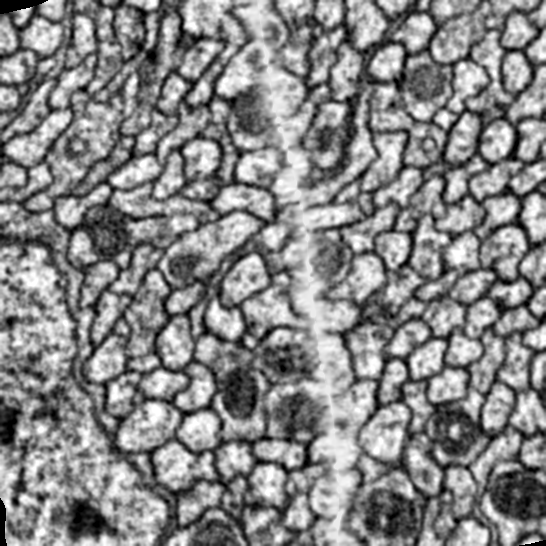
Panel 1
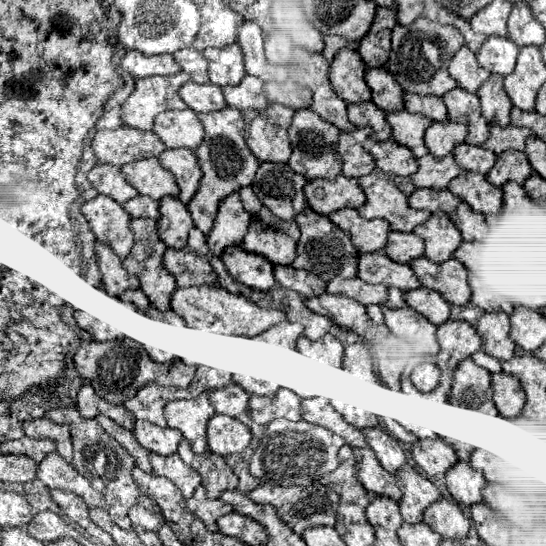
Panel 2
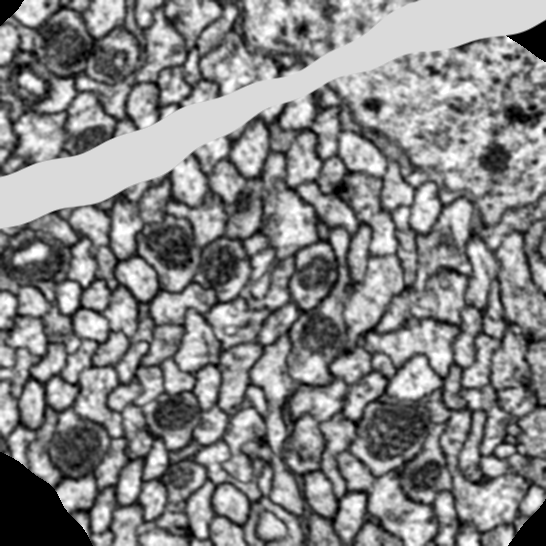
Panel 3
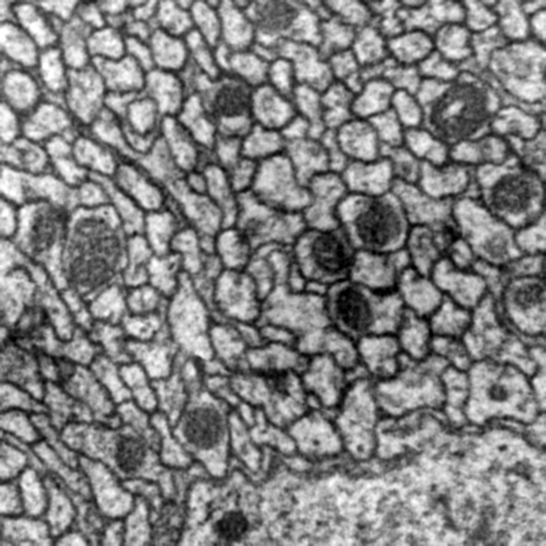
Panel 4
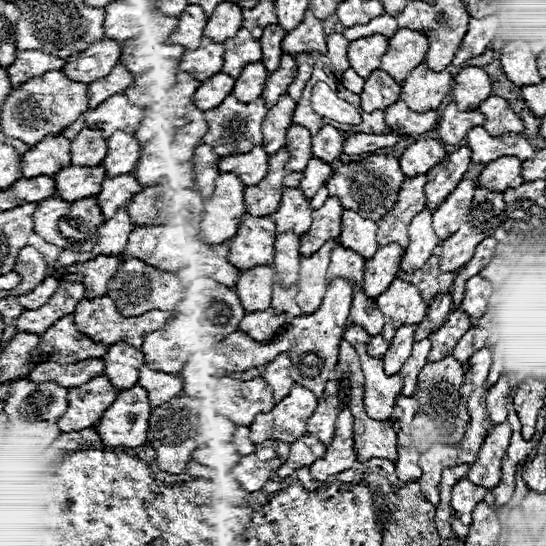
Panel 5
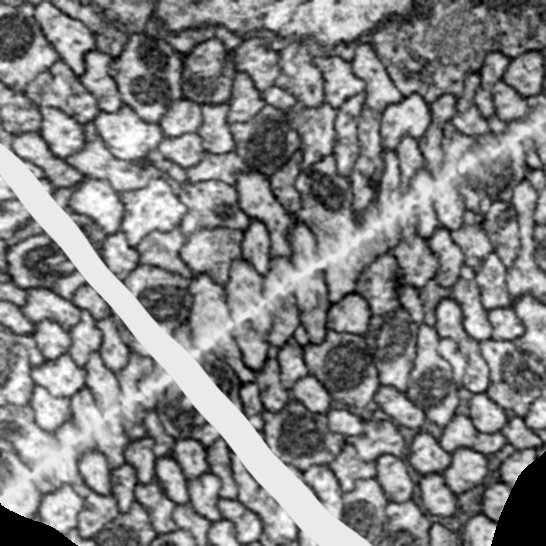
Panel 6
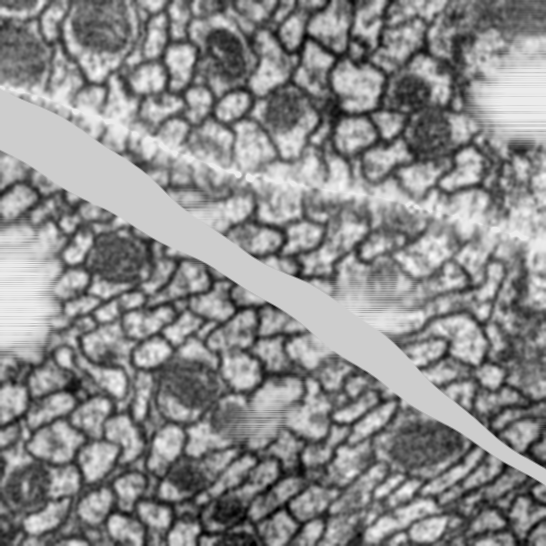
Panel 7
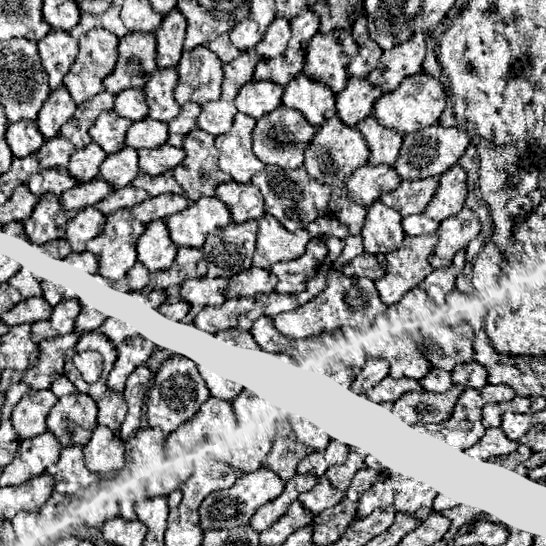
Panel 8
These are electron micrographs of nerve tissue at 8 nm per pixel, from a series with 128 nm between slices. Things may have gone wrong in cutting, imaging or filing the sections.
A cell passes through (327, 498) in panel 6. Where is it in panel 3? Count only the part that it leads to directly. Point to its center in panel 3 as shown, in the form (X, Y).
(227, 536)

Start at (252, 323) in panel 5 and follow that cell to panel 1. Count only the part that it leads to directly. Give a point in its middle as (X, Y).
(247, 276)

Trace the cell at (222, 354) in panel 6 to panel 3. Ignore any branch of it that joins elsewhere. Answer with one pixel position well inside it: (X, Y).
(177, 381)

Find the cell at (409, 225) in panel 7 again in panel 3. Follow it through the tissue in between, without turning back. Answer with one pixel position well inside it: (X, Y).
(331, 208)

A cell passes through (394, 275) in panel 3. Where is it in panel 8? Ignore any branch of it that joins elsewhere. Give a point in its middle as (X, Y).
(349, 301)

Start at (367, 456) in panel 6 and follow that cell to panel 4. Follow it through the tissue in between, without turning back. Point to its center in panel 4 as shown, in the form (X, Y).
(86, 89)

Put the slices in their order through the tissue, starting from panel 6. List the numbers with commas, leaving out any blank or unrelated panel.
6, 7, 5, 8, 1, 2, 4, 3

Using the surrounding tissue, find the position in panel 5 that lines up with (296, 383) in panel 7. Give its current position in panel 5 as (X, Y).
(366, 299)

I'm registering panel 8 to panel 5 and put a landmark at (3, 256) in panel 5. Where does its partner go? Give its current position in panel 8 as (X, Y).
(233, 2)

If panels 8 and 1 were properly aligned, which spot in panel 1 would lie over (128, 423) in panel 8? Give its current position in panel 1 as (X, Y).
(369, 101)

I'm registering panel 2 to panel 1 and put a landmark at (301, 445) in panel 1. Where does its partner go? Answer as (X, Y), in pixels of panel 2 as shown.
(265, 96)

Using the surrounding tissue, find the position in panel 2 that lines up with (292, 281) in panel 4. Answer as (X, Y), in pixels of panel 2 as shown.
(259, 218)

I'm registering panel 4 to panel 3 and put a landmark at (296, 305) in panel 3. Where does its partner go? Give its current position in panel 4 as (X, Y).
(234, 269)

